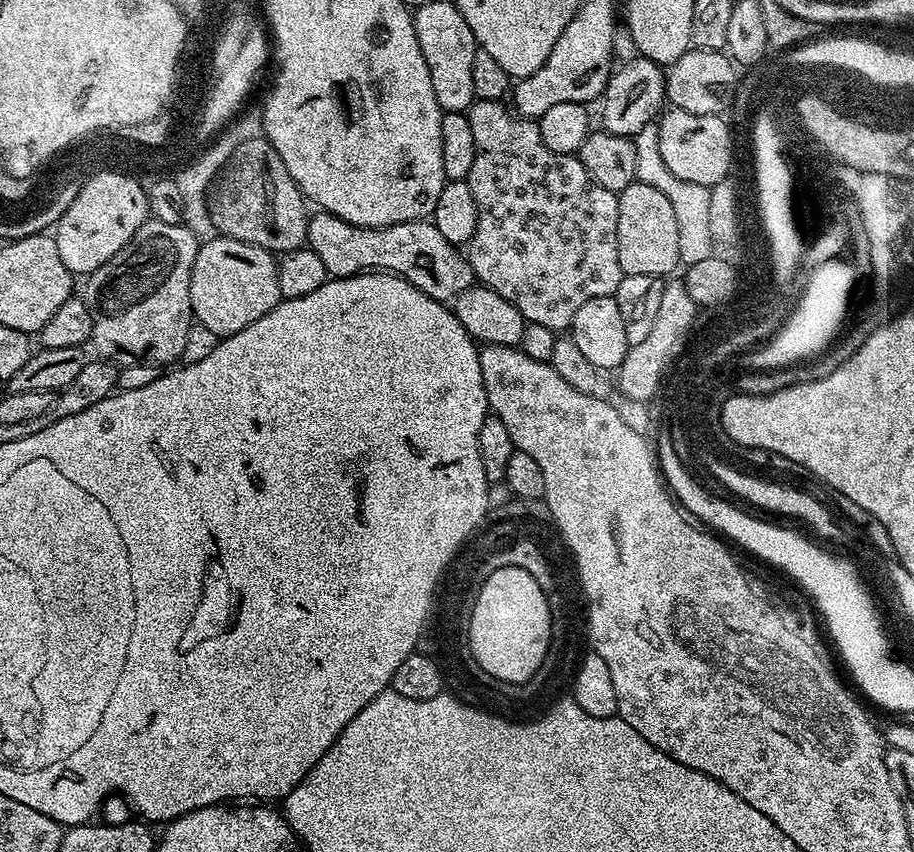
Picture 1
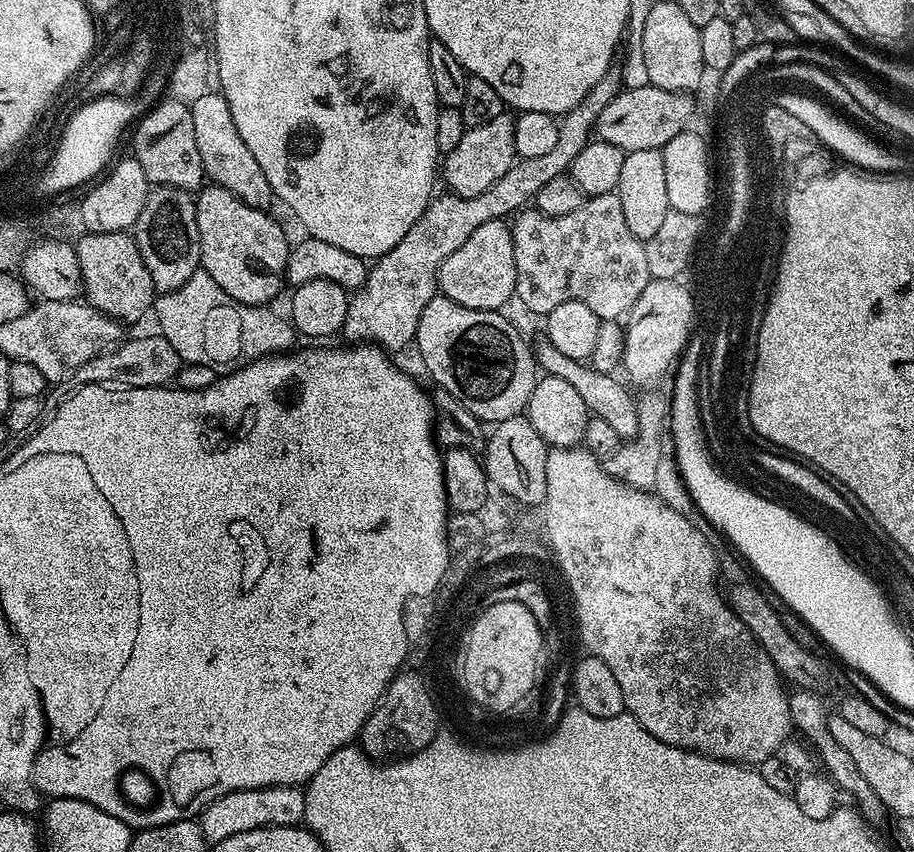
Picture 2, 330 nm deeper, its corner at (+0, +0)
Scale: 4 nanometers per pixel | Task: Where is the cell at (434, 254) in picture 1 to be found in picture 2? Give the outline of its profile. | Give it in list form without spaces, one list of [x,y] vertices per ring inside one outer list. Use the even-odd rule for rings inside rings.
[[[541,342],[540,345],[537,343],[534,348],[534,355],[537,365],[547,375],[566,378],[566,382],[570,382],[570,386],[574,386],[574,390],[578,390],[582,402],[586,402],[589,413],[592,416],[602,418],[602,422],[608,423],[619,434],[621,441],[627,442],[633,439],[636,433],[640,431],[636,410],[638,400],[635,395],[632,397],[628,393],[629,385],[623,379],[620,379],[621,381],[615,380],[617,377],[613,373],[594,370],[591,363],[566,358],[566,354],[562,354],[557,347],[547,342]]]

